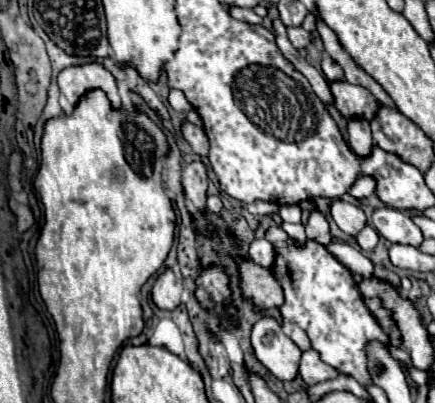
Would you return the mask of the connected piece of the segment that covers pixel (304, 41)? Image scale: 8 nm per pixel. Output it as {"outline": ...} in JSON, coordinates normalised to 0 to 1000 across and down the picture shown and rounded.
{"outline":[[[660,67],[660,87],[678,122],[701,122],[715,102],[715,82],[701,77],[697,67]]]}

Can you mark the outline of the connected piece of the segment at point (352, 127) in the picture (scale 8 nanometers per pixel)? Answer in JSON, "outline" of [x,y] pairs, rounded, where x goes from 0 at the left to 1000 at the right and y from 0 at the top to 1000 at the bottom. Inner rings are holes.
{"outline":[[[811,295],[802,305],[802,360],[825,390],[848,390],[857,375],[857,340],[848,320],[848,300]]]}

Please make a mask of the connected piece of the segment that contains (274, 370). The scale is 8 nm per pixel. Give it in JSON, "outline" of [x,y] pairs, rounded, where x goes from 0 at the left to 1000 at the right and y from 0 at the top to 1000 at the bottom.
{"outline":[[[605,787],[582,806],[577,856],[591,891],[641,945],[674,945],[683,935],[692,871],[664,836],[651,831],[646,806],[632,792]]]}

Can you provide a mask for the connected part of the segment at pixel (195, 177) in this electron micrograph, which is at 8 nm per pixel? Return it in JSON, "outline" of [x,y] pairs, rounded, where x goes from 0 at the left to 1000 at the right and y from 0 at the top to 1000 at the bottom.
{"outline":[[[444,400],[421,419],[421,469],[430,494],[453,514],[453,524],[476,529],[476,419],[467,404]]]}

